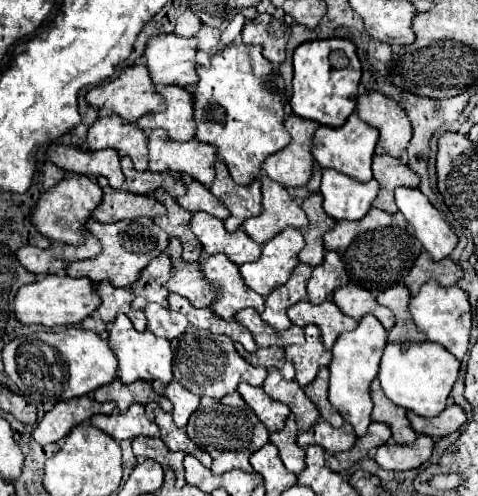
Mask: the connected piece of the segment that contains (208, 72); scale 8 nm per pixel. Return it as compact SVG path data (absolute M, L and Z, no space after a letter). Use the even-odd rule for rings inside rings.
M231 43L229 47L223 49L221 55L211 57L211 65L197 67L199 83L195 85L193 97L195 97L195 123L197 123L197 133L195 137L203 143L211 143L217 147L219 159L227 165L231 177L239 185L249 185L251 181L257 179L261 173L263 161L281 151L291 143L291 135L287 133L283 121L285 121L285 87L265 87L269 75L275 73L275 67L261 55L259 45L235 45Z

